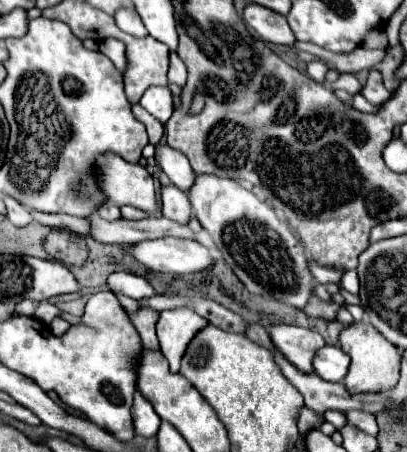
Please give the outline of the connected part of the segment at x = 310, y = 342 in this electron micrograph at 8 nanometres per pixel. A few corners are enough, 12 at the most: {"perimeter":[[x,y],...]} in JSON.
{"perimeter":[[273,326],[275,348],[291,364],[313,372],[311,360],[325,346],[309,328]]}

